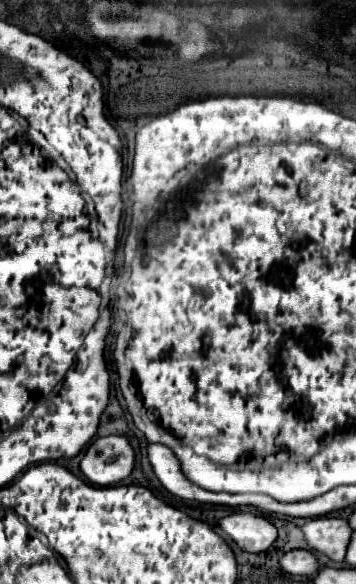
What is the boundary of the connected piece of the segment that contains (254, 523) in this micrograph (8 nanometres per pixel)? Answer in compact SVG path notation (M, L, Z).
M253 512L225 516L219 520L219 526L245 552L265 552L277 540L277 528L267 518Z

